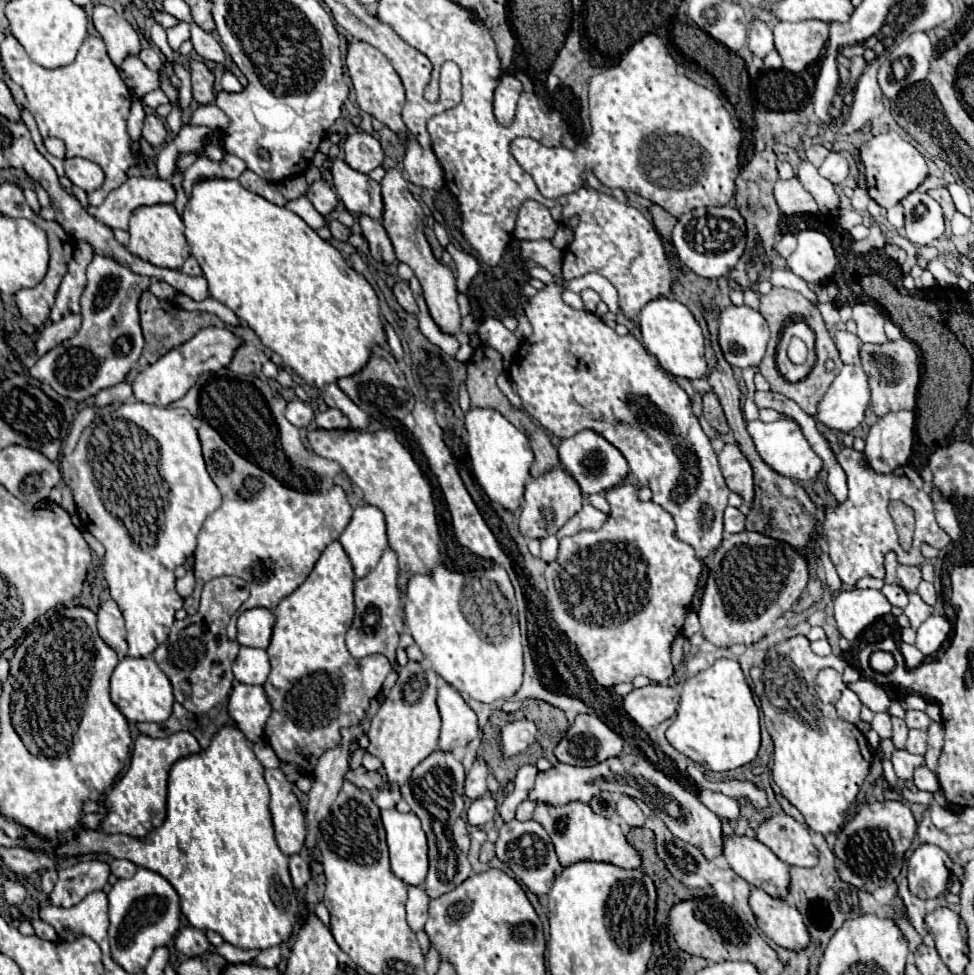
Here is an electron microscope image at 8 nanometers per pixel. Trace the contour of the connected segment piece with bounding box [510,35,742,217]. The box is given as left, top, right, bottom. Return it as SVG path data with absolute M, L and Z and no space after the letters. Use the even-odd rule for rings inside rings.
M644 35L622 56L616 67L610 67L590 79L590 121L591 133L576 145L576 149L568 149L564 145L548 149L528 137L512 141L512 155L522 169L532 175L544 197L558 199L578 191L586 171L592 171L606 187L634 191L664 207L674 217L680 217L696 207L728 205L734 197L734 179L738 177L740 167L741 129L732 125L730 115L716 93L696 85L688 77L676 75L676 61L660 37ZM668 135L678 135L686 141L664 141Z

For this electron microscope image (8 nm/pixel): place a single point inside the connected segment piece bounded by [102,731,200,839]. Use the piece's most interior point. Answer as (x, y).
(137, 803)

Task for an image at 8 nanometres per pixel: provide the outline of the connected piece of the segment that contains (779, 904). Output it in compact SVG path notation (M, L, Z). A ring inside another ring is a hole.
M762 889L750 893L750 907L758 927L780 947L802 951L810 943L810 933L804 927L800 911L788 901L774 899Z

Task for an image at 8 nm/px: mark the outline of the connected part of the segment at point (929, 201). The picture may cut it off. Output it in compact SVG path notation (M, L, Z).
M912 191L902 199L906 237L914 245L932 245L944 235L942 207L926 193Z

